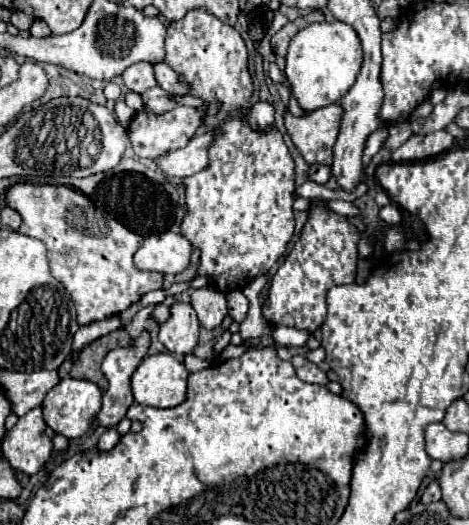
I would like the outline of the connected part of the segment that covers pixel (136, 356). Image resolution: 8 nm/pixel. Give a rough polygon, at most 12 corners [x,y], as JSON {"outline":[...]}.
{"outline":[[144,330],[102,360],[108,388],[96,422],[116,426],[134,404],[130,378],[150,348]]}

